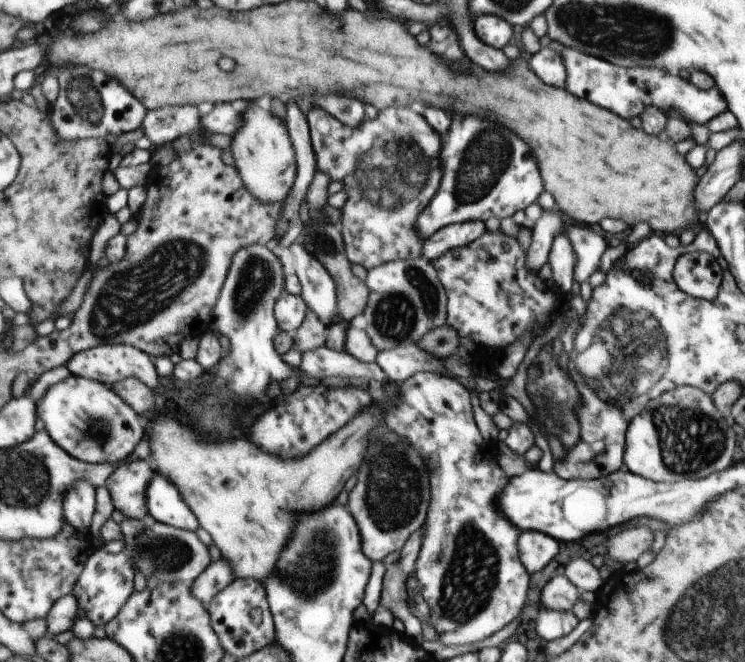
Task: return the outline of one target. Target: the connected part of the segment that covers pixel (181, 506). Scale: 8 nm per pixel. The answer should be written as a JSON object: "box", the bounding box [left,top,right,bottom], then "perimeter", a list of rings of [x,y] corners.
{"box":[147,471,201,532],"perimeter":[[[156,471],[155,478],[151,478],[147,486],[147,508],[150,517],[168,526],[192,532],[197,532],[201,527],[199,518],[189,508],[179,488]]]}

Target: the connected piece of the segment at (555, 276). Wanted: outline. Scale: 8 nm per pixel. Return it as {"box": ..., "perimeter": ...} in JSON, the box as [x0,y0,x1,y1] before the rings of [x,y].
{"box":[547,234,575,294],"perimeter":[[[555,234],[551,244],[547,261],[549,264],[551,277],[558,289],[565,294],[572,292],[573,288],[573,268],[575,268],[575,252],[571,248],[571,242],[561,234]]]}

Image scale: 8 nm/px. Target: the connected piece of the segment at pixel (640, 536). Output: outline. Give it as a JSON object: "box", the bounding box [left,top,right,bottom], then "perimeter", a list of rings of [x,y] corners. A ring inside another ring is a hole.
{"box":[603,526,653,565],"perimeter":[[[647,526],[625,528],[619,534],[607,538],[603,544],[604,552],[610,560],[622,565],[636,562],[651,547],[653,537],[653,531]]]}

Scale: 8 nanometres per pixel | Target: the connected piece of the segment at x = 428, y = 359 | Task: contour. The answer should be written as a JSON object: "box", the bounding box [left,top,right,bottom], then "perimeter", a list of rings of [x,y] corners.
{"box":[374,345,445,384],"perimeter":[[[415,345],[379,350],[374,362],[387,376],[387,381],[395,384],[417,372],[442,374],[445,370],[441,359],[431,356],[429,352]]]}

